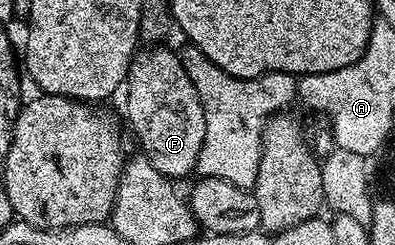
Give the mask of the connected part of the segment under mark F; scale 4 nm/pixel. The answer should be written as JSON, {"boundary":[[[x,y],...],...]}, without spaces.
{"boundary":[[[147,47],[142,51],[136,52],[135,57],[131,60],[131,66],[127,72],[125,82],[125,93],[127,89],[127,121],[131,124],[131,129],[135,132],[135,137],[139,140],[142,156],[149,159],[149,163],[153,163],[153,167],[157,167],[157,171],[161,171],[161,175],[168,179],[176,179],[175,177],[192,176],[195,173],[195,164],[199,161],[199,151],[203,146],[205,139],[205,111],[201,107],[201,99],[197,95],[197,87],[193,87],[193,83],[189,79],[189,75],[183,66],[182,56],[178,52],[174,53],[171,47]]]}

